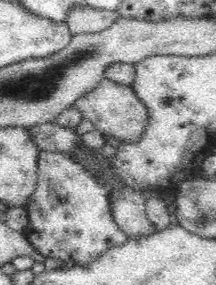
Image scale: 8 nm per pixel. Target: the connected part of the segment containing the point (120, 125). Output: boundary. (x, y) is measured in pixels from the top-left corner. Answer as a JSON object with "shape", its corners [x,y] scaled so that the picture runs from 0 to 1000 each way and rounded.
{"shape":[[[491,270],[417,323],[343,354],[343,375],[380,393],[384,414],[426,425],[435,446],[519,495],[639,502],[657,488],[657,467],[676,460],[676,368],[657,365],[657,351],[630,337],[606,302],[556,298]]]}

